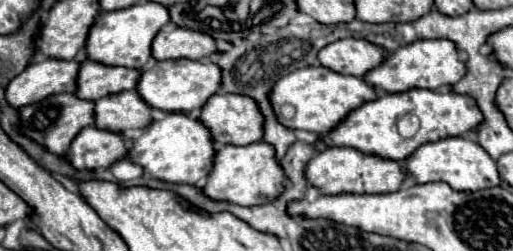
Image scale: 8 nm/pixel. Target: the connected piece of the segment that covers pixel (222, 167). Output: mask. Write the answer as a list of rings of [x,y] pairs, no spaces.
[[[263,141],[235,147],[235,145],[213,145],[213,169],[201,193],[211,201],[229,201],[235,205],[261,205],[273,201],[285,189],[285,175],[275,159],[275,149]]]

